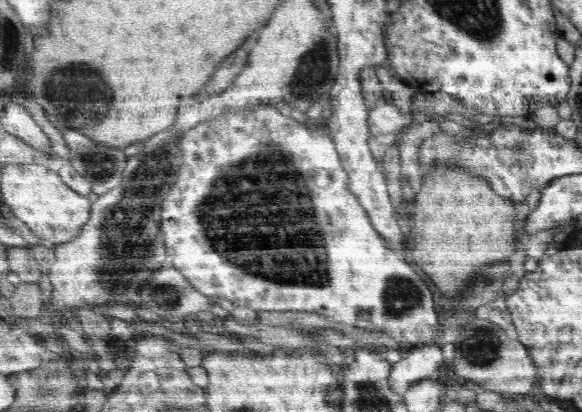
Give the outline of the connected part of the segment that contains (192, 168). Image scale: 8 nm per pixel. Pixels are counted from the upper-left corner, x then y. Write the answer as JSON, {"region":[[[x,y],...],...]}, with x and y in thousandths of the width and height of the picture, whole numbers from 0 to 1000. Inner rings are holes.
{"region":[[[443,257],[436,272],[409,267],[388,272],[375,286],[351,291],[340,306],[316,320],[306,345],[313,364],[313,398],[306,413],[306,437],[296,451],[296,471],[275,498],[278,510],[278,563],[282,563],[285,614],[299,648],[302,648],[326,689],[356,721],[390,723],[402,740],[426,745],[438,755],[460,757],[485,752],[521,752],[543,757],[560,767],[574,784],[591,784],[615,791],[632,806],[656,808],[684,830],[739,830],[753,818],[756,782],[746,723],[739,699],[722,680],[722,670],[704,650],[691,614],[672,607],[656,570],[637,544],[637,532],[624,510],[615,481],[600,461],[600,432],[588,403],[584,376],[577,364],[574,342],[567,335],[564,311],[546,313],[545,306],[514,299],[498,277],[478,272],[469,257]]]}

